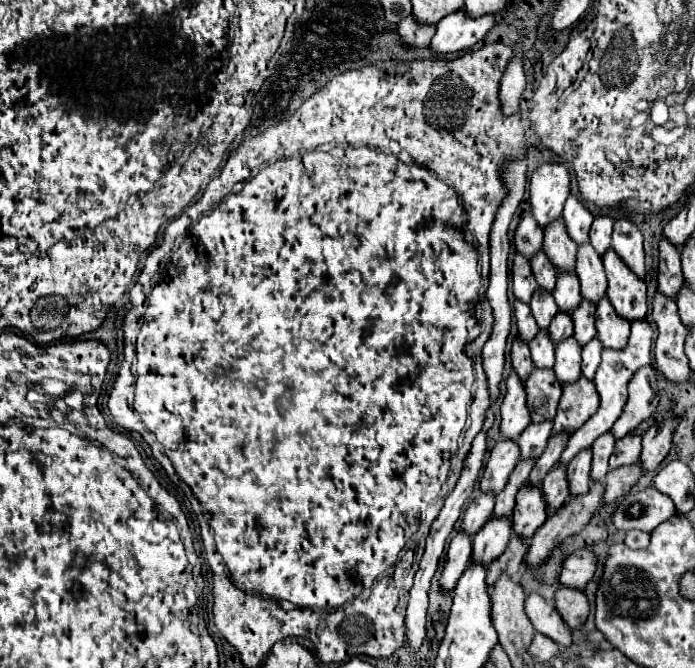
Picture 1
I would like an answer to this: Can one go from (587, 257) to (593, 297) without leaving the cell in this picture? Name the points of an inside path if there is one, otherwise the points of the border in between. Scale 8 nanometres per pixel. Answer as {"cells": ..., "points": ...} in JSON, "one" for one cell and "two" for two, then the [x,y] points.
{"cells":"one","points":[[589,292]]}

